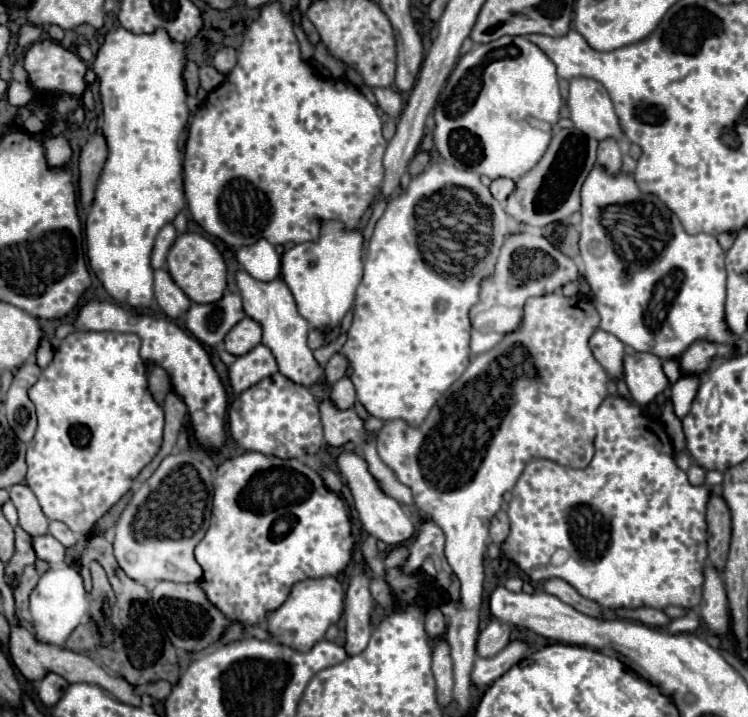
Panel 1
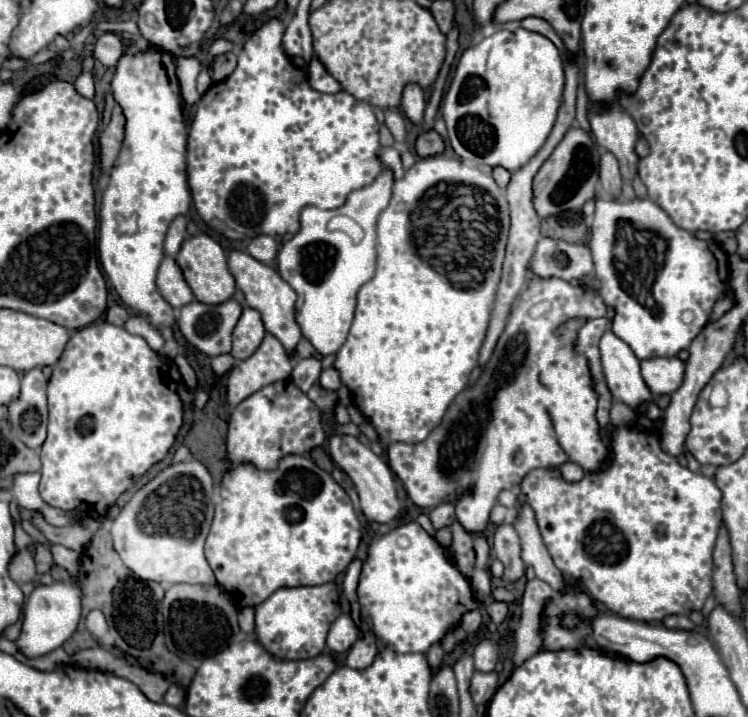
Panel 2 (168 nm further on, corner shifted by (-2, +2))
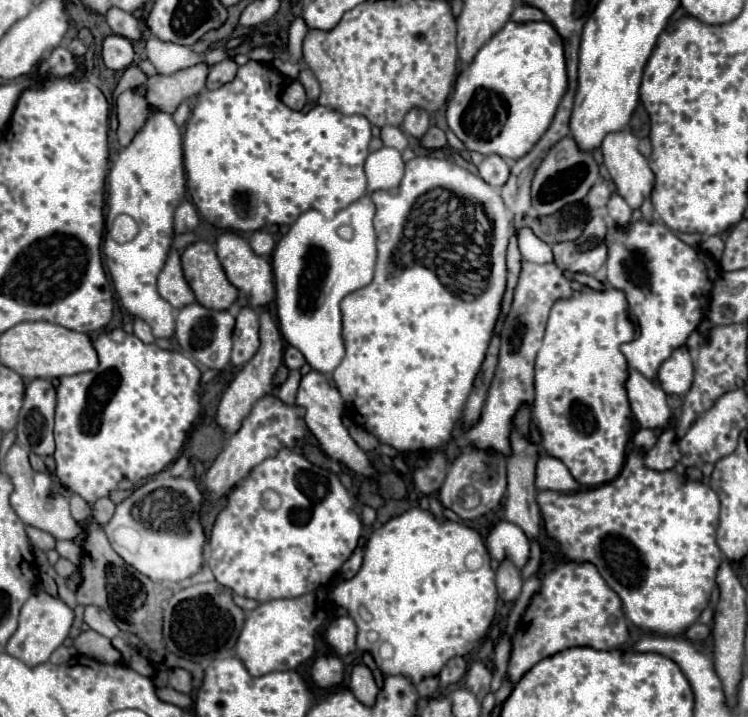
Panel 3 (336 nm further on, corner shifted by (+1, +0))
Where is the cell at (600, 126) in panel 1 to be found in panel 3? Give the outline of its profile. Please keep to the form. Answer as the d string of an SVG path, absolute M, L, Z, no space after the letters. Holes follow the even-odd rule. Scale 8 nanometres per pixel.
M627 129L623 131L615 131L605 135L603 143L601 143L601 151L603 151L603 163L617 187L617 193L629 203L631 209L639 209L643 199L649 197L651 193L651 185L653 185L653 173L649 169L647 159L637 151L637 137L633 133L629 133Z

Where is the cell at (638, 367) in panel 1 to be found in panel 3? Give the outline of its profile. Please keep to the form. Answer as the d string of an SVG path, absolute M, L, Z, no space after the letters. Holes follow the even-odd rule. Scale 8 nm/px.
M687 347L675 349L675 353L659 367L657 383L669 395L685 395L693 381L693 363Z

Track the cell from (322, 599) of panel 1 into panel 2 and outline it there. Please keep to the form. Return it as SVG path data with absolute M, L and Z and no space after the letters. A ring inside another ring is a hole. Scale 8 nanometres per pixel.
M334 583L318 587L296 587L278 589L256 609L256 629L254 635L258 643L274 655L274 659L310 659L326 649L326 633L332 621L338 617L338 589ZM296 639L296 641L294 641Z

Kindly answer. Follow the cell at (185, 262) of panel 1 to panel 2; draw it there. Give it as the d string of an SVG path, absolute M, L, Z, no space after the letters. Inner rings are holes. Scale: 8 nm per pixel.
M196 235L190 237L182 243L180 253L176 255L176 263L180 265L186 283L190 285L192 293L196 295L196 299L200 303L208 303L208 305L218 305L224 303L226 299L230 299L234 295L234 277L228 271L226 265L226 255L222 251L222 247L208 235Z

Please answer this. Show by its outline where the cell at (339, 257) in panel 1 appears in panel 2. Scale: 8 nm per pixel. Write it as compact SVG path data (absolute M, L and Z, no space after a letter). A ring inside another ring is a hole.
M388 169L374 179L372 185L352 191L346 203L332 211L322 211L318 207L304 207L300 215L300 231L282 245L276 265L282 279L296 291L294 319L302 329L302 335L314 345L320 355L336 355L348 337L358 289L374 277L377 265L377 222L378 215L388 207L392 195L394 177ZM334 215L352 217L362 229L364 239L352 243L346 233L328 231L326 225Z

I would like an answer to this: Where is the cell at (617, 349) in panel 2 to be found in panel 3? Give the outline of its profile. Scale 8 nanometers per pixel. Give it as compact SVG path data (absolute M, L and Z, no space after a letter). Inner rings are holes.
M631 367L627 369L625 391L629 397L631 413L635 421L639 423L639 427L663 429L673 417L673 411L667 407L663 389Z

